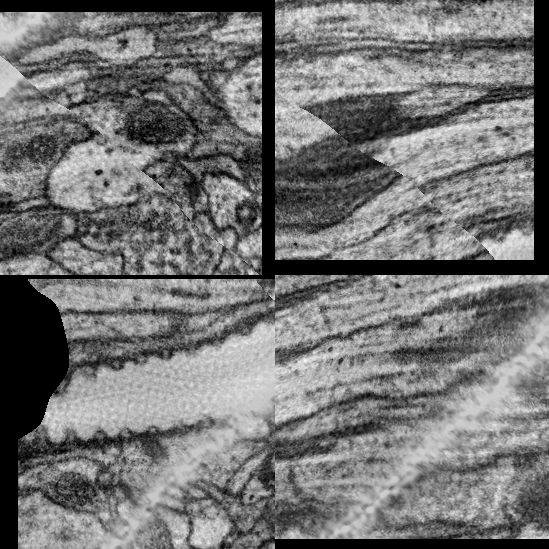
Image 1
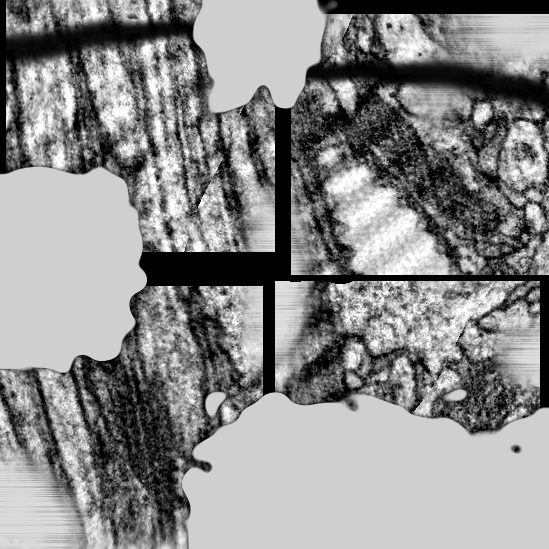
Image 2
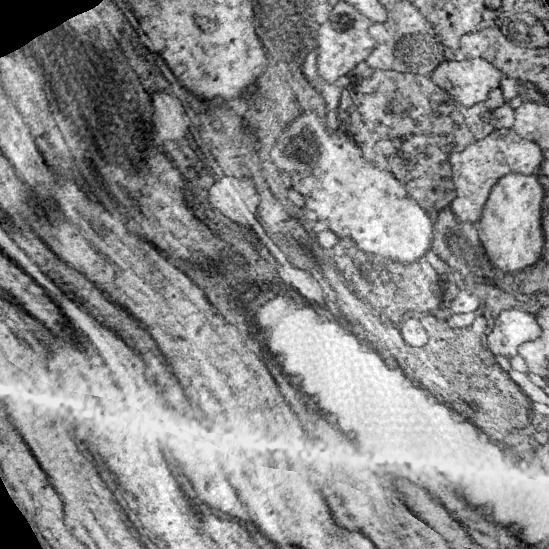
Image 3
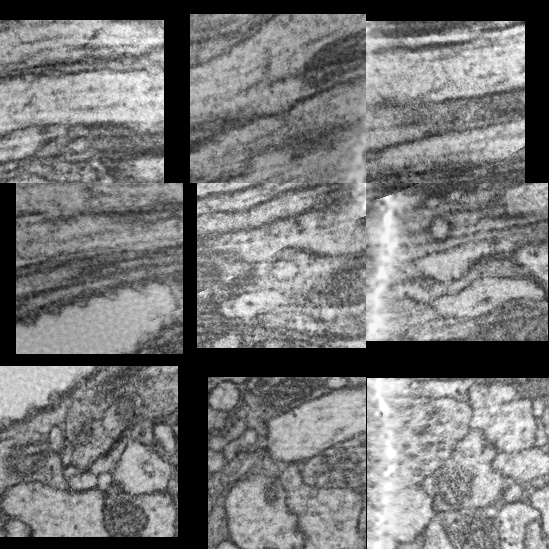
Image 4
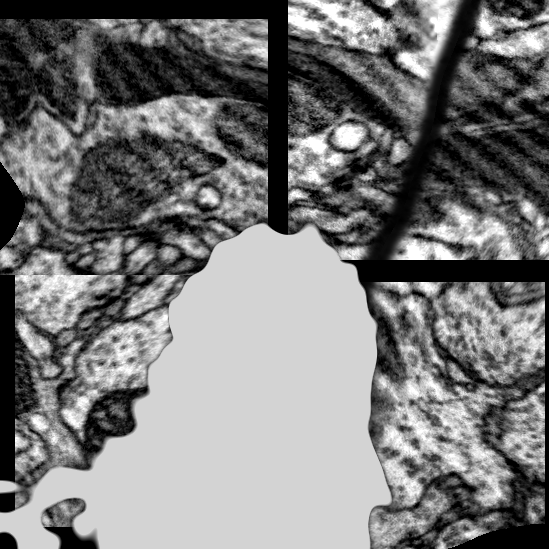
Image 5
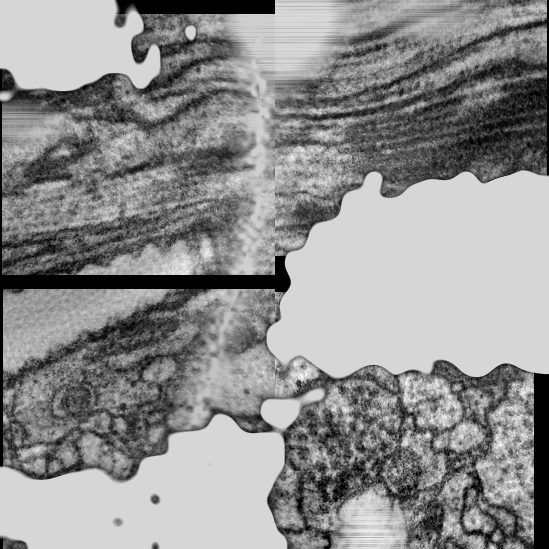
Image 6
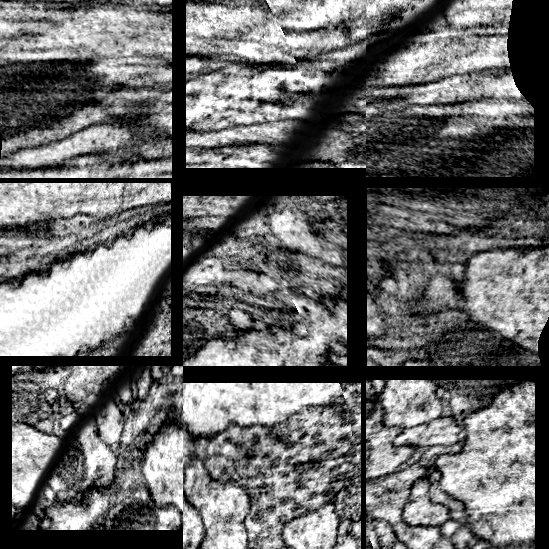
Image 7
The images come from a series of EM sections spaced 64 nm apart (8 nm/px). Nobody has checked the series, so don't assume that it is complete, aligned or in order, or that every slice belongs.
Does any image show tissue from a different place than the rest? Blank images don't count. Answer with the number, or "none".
5

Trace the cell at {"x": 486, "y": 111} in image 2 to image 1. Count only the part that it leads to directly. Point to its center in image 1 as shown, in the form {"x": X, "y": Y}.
{"x": 256, "y": 490}

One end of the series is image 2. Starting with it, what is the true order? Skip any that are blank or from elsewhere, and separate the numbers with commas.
2, 4, 6, 7, 3, 1

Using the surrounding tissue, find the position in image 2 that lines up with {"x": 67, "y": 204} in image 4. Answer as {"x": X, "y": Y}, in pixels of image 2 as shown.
{"x": 185, "y": 215}

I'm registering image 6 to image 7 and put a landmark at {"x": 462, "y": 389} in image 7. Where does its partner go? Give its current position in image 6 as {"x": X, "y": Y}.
{"x": 476, "y": 384}

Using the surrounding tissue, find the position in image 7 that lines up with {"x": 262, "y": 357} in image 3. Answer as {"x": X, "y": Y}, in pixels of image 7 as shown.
{"x": 194, "y": 219}

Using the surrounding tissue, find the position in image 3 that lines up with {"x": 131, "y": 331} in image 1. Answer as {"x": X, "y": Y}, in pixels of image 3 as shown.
{"x": 418, "y": 493}

